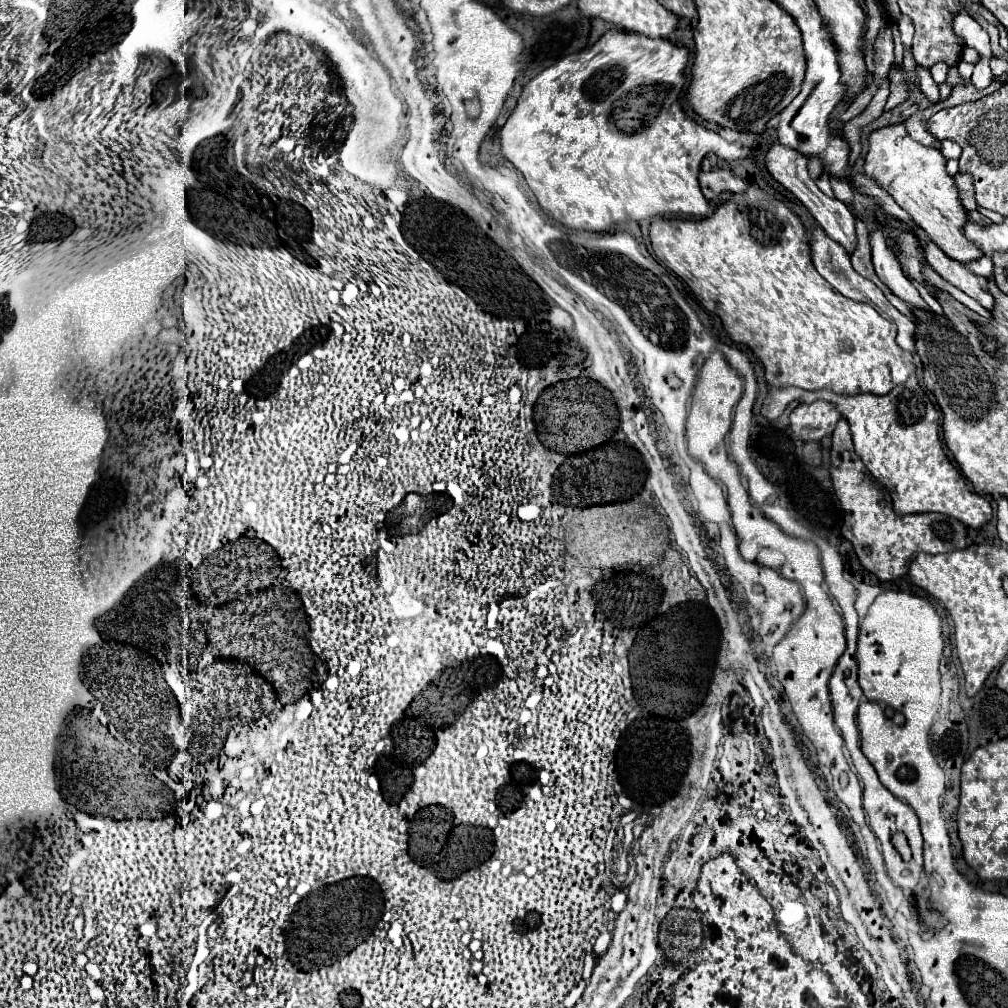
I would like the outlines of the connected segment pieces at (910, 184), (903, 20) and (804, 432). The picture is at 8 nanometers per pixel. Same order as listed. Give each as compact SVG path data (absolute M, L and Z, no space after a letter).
M903 124L887 126L869 136L869 152L865 158L865 174L873 178L889 196L921 226L927 236L953 260L973 262L983 256L975 242L967 240L963 228L969 214L961 204L959 188L945 170L945 158L939 150L915 142Z
M901 14L901 18L899 18L899 32L901 32L901 40L903 40L903 44L905 44L905 48L909 48L911 46L911 40L913 40L913 22L911 22L911 18L909 16L905 16L905 14Z
M815 400L809 404L801 402L789 416L793 434L803 442L829 436L835 430L839 418L841 414L837 406L827 400Z

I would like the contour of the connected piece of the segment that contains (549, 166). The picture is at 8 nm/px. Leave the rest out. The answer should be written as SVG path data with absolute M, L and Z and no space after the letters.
M609 30L591 48L585 48L581 52L575 52L575 54L569 54L569 56L557 60L553 66L545 68L541 74L537 74L535 78L531 78L529 84L525 84L525 88L517 96L517 104L515 104L513 112L509 114L509 118L505 120L505 124L499 130L499 136L501 136L501 154L515 168L519 168L523 172L529 188L533 190L533 194L539 200L541 210L549 218L561 222L563 226L567 226L571 230L605 232L613 224L627 222L627 220L641 222L641 220L651 218L651 216L667 216L667 214L681 214L681 216L693 216L693 218L707 216L709 202L705 200L705 196L703 196L703 192L699 188L699 182L697 182L697 174L699 174L703 156L705 154L717 154L721 160L733 162L733 160L753 158L753 150L745 148L743 144L739 148L739 146L727 142L717 132L713 132L713 130L709 130L705 126L699 126L697 122L693 122L691 118L687 118L683 114L681 104L679 104L679 94L681 94L683 84L685 84L685 66L687 66L687 60L689 60L689 50L685 46L675 46L673 42L669 42L665 38L649 40L643 34Z

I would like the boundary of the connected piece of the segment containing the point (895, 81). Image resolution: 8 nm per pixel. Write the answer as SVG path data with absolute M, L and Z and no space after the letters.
M893 70L891 76L889 76L889 80L891 80L891 84L889 84L891 94L889 94L889 98L887 98L885 110L893 110L893 108L897 108L897 106L899 106L901 102L905 102L905 98L909 96L909 94L907 94L905 76L903 76L899 70Z

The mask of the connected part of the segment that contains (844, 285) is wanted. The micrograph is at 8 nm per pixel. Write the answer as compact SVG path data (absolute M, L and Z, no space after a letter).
M819 226L811 230L811 256L813 256L813 264L815 264L817 272L819 272L823 278L827 278L829 284L831 284L837 292L841 292L843 296L847 296L847 298L851 298L851 300L869 304L869 306L875 308L885 320L895 322L897 328L899 328L897 344L899 344L901 348L905 348L907 352L913 352L913 354L915 354L915 324L913 324L907 316L903 316L901 312L897 312L897 310L887 302L887 298L883 296L883 292L881 292L871 280L863 278L861 274L857 274L857 272L853 270L853 266L851 266L851 262L849 262L849 254L845 254L845 250L841 250L841 246L837 246L837 242L833 242Z

